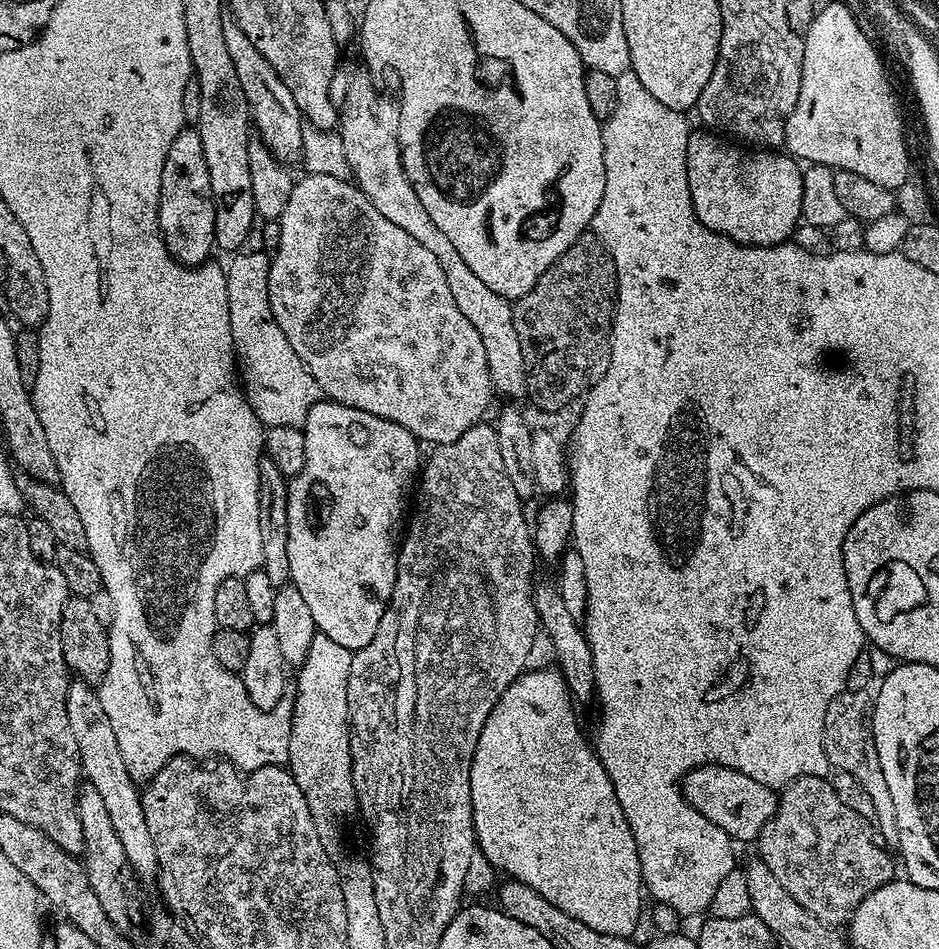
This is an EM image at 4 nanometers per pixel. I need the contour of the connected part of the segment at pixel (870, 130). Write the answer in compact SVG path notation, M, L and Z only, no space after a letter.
M828 4L817 11L810 30L803 33L804 57L802 58L801 90L793 112L785 122L783 147L797 161L808 164L821 164L841 172L850 170L850 174L862 174L870 178L874 186L879 183L898 184L904 179L905 156L901 143L900 126L897 124L896 112L893 112L892 97L881 79L880 66L873 53L875 45L867 34L859 28L854 14L842 4Z

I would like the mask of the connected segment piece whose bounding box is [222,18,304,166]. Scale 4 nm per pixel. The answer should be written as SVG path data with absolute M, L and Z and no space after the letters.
M224 20L222 38L226 40L226 51L230 54L232 63L231 75L235 76L236 84L240 88L240 95L244 97L248 105L248 114L254 125L255 135L274 154L274 158L285 166L292 166L300 160L302 150L302 134L304 128L298 106L294 102L294 94L286 90L286 82L278 78L278 74L262 54L258 54L258 48L246 38L246 34L235 20Z

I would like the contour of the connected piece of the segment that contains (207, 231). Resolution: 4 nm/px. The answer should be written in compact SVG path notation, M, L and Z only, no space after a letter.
M185 126L180 129L174 142L170 142L170 150L166 150L166 162L162 162L162 190L158 206L160 235L164 237L169 256L176 263L185 266L199 266L211 257L208 255L214 252L216 242L215 213L216 207L212 204L212 191L210 190L210 170L206 170L206 154L202 154L202 138L195 127Z

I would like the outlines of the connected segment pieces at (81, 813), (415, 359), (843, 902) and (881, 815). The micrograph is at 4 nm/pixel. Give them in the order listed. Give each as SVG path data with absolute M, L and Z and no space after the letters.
M83 785L77 793L76 813L79 816L83 836L82 863L87 874L87 881L98 897L102 910L117 929L130 932L142 920L142 898L138 895L138 882L131 874L126 862L126 854L122 842L118 842L117 834L107 816L106 806L99 797L98 790Z
M309 172L301 175L293 183L290 190L290 200L286 202L286 210L282 210L280 233L278 234L278 250L271 253L268 266L268 297L272 320L286 334L286 342L294 346L294 354L302 358L304 365L310 370L314 382L318 382L321 393L335 404L345 404L358 410L366 410L366 414L374 414L378 418L386 418L390 422L398 422L398 426L406 426L410 434L428 446L449 444L466 430L485 419L484 411L494 397L494 389L490 382L490 370L486 366L486 350L482 347L482 338L478 338L478 330L474 324L458 310L454 297L450 295L450 285L446 283L446 274L442 274L442 266L438 266L438 258L426 250L426 246L418 246L406 230L394 226L387 218L382 218L374 206L356 187L352 180L329 178L326 174Z
M803 776L779 793L776 813L761 830L758 847L759 859L770 866L770 874L786 886L794 902L798 902L798 906L806 906L814 918L833 926L847 925L858 905L871 892L894 879L892 860L888 857L891 855L878 843L869 821L850 810L832 789L831 779L823 776Z
M843 691L836 695L834 702L830 702L830 710L826 710L824 723L824 749L829 765L836 772L845 772L858 780L859 786L866 790L869 800L874 802L874 821L878 829L879 839L883 847L888 850L899 845L898 838L898 810L894 810L894 798L890 789L886 787L886 778L882 774L882 762L878 762L878 750L872 733L872 701L871 691L863 692Z

